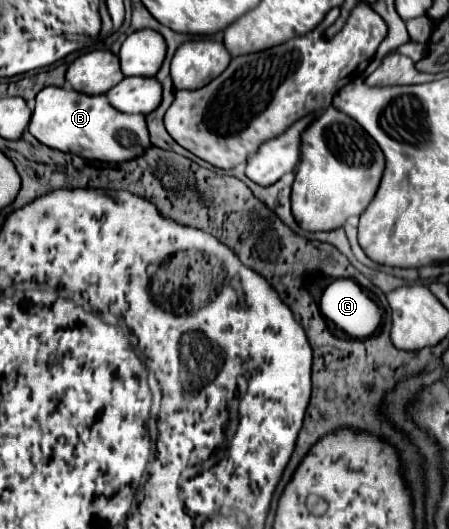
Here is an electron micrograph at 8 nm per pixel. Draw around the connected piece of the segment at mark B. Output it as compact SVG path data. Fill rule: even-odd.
M47 86L35 96L29 132L49 148L101 162L127 162L139 158L151 146L145 116L117 112L103 94L87 96L57 86Z

